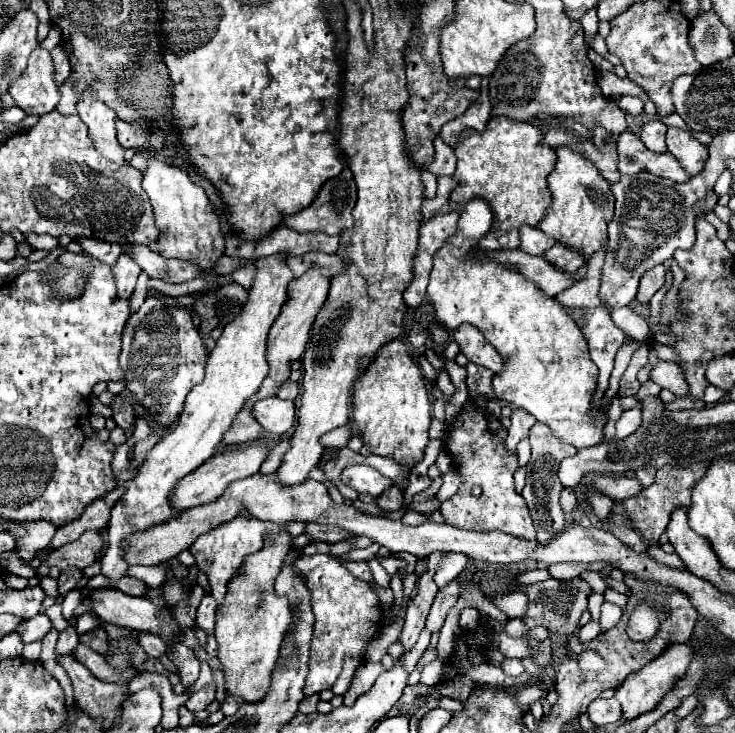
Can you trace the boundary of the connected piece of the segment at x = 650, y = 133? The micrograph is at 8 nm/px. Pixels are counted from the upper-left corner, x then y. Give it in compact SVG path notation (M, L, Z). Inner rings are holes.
M651 118L643 124L641 132L639 132L639 140L651 150L651 152L665 152L665 130L667 126L663 122L659 122L657 118Z

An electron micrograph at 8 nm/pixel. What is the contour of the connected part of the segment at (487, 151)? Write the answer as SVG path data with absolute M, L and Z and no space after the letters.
M491 118L483 132L465 130L457 136L457 170L455 178L459 186L451 192L451 202L469 202L471 198L483 198L495 218L485 238L481 238L481 250L515 250L519 248L519 226L537 226L551 204L551 192L547 176L555 168L557 156L547 146L541 146L541 132L533 124L507 122L507 118Z

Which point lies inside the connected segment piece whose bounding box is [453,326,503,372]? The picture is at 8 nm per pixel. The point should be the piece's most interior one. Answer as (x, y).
(479, 351)

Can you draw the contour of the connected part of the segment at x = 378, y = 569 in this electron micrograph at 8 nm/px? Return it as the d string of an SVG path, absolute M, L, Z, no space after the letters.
M371 560L369 566L371 566L371 572L373 572L373 576L375 576L375 584L379 584L381 588L389 588L391 576L389 576L387 570L379 564L379 560Z

